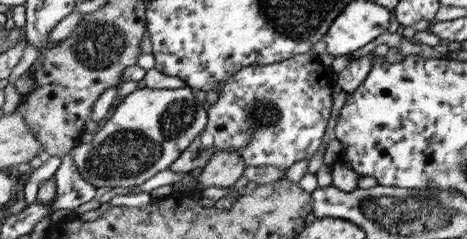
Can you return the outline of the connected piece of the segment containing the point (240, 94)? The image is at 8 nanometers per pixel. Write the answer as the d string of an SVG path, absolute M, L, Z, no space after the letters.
M312 51L271 65L250 65L234 73L218 90L218 100L209 105L206 129L198 133L196 139L170 165L170 171L190 174L194 169L203 169L210 161L210 157L222 149L236 151L248 167L268 165L268 167L278 167L282 171L298 161L311 159L322 146L322 139L332 115L334 74L335 71L331 69L329 63L323 62L321 57L314 55Z

